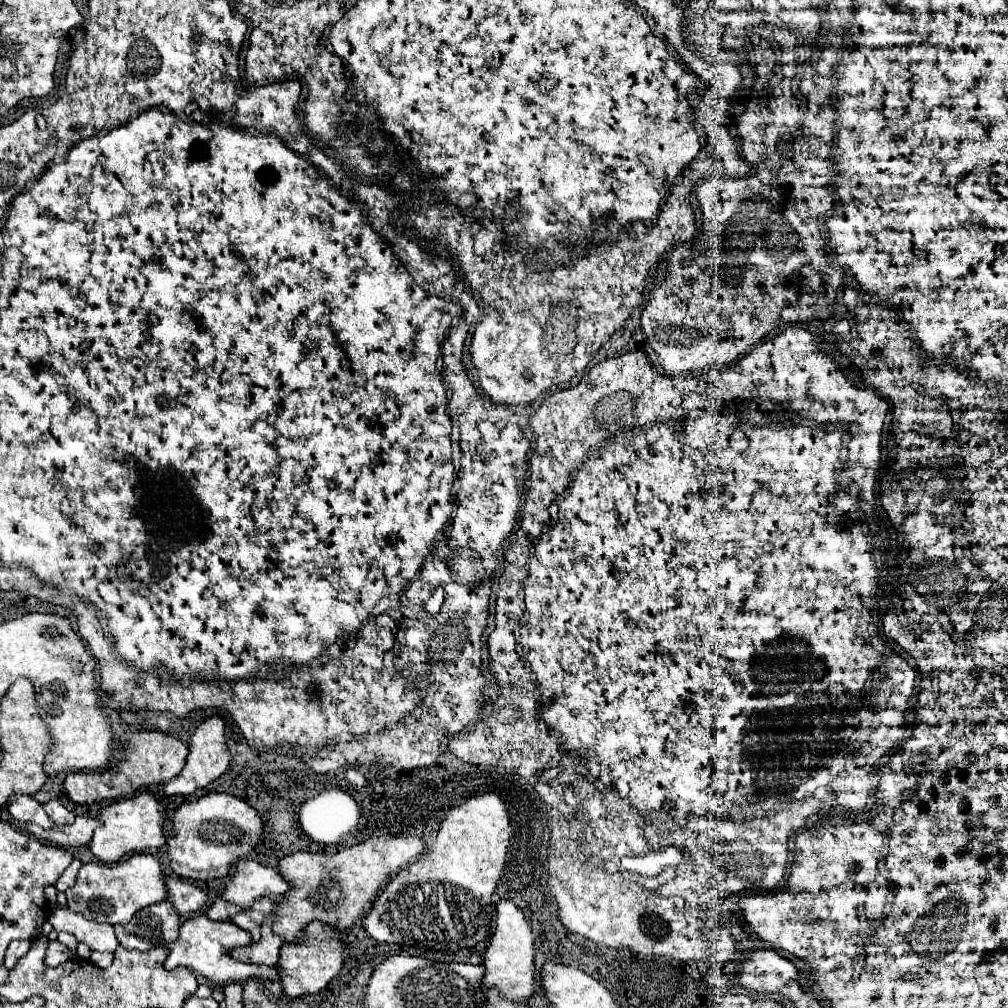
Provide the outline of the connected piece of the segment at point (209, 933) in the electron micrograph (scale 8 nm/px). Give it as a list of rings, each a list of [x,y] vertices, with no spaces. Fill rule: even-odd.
[[[206,915],[188,919],[180,927],[178,939],[170,945],[170,953],[164,961],[166,969],[176,969],[176,967],[188,967],[190,971],[196,971],[198,975],[206,977],[212,987],[218,985],[228,985],[228,983],[246,983],[252,977],[264,979],[264,981],[280,981],[282,973],[278,967],[260,967],[260,965],[250,965],[250,963],[240,963],[230,955],[230,949],[236,949],[240,945],[252,943],[252,937],[244,933],[240,927],[236,927],[232,921],[216,923],[210,921]]]

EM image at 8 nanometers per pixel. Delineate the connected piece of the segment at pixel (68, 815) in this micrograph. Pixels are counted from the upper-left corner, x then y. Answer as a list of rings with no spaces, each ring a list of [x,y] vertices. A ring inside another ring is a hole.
[[[52,799],[48,803],[44,803],[44,809],[48,813],[48,817],[56,823],[56,825],[72,825],[74,823],[74,813],[68,811],[62,801],[58,799]]]

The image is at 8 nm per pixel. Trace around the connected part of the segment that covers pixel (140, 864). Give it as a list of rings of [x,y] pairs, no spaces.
[[[132,855],[116,865],[106,863],[86,863],[82,865],[76,883],[66,889],[68,907],[72,911],[80,911],[86,915],[86,919],[92,919],[96,923],[128,923],[140,909],[166,901],[168,889],[164,881],[162,863],[154,855]]]

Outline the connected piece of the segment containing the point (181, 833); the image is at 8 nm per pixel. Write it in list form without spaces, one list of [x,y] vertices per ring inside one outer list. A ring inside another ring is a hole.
[[[208,793],[196,801],[184,803],[180,809],[174,811],[170,821],[166,823],[166,841],[168,841],[168,857],[170,857],[170,867],[174,869],[176,875],[188,877],[188,879],[220,879],[228,877],[232,867],[236,865],[238,859],[248,857],[250,849],[254,849],[262,841],[262,819],[258,811],[251,807],[246,801],[226,793]]]

